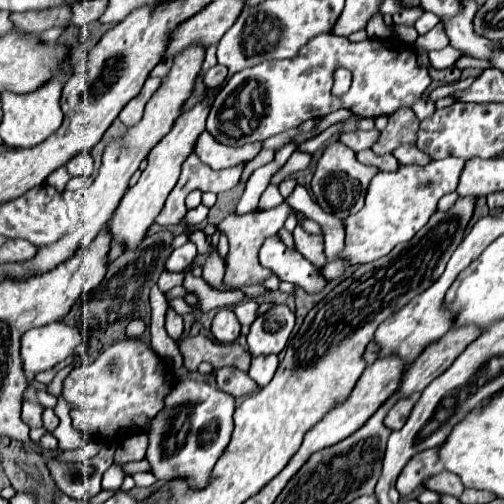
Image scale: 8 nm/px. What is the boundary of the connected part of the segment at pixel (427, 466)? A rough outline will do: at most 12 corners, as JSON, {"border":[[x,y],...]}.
{"border":[[438,447],[416,453],[396,489],[412,495],[428,477],[442,473]]}

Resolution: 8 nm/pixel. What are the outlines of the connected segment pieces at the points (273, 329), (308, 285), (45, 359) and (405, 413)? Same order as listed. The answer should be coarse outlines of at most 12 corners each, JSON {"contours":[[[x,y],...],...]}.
{"contours":[[[274,305],[248,333],[252,355],[280,353],[294,329],[294,313]],[[268,237],[260,263],[282,281],[320,293],[328,281],[280,237]],[[62,321],[22,335],[24,371],[74,355],[86,335]],[[420,393],[400,401],[388,411],[384,423],[400,429],[410,417]]]}

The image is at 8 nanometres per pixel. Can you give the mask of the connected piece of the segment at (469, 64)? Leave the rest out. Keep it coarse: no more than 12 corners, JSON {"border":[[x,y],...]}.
{"border":[[464,55],[455,66],[460,70],[492,68],[489,61]]}

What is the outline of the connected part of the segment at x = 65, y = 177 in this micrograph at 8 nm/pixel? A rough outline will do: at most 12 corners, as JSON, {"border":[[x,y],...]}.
{"border":[[64,167],[46,179],[46,183],[64,191],[66,183],[72,179]]}

